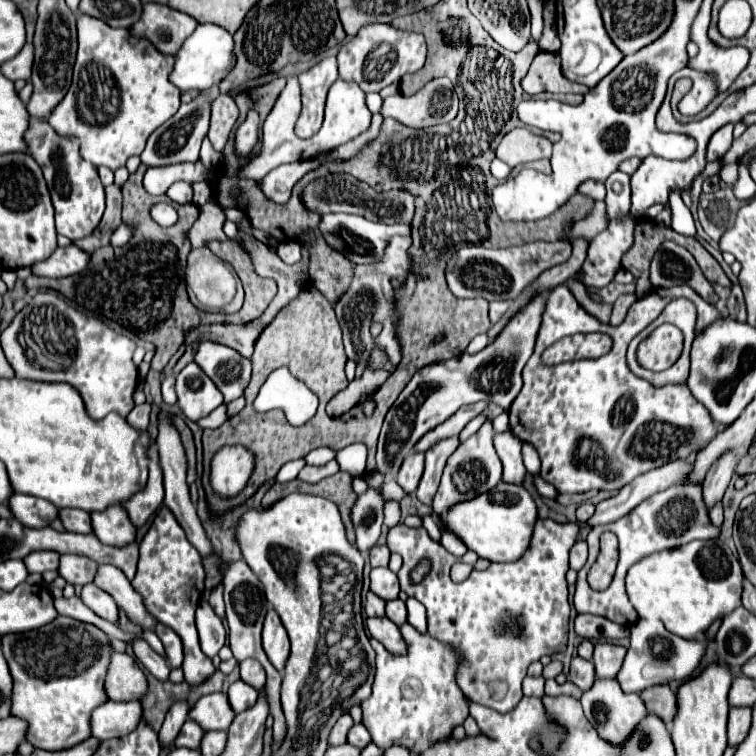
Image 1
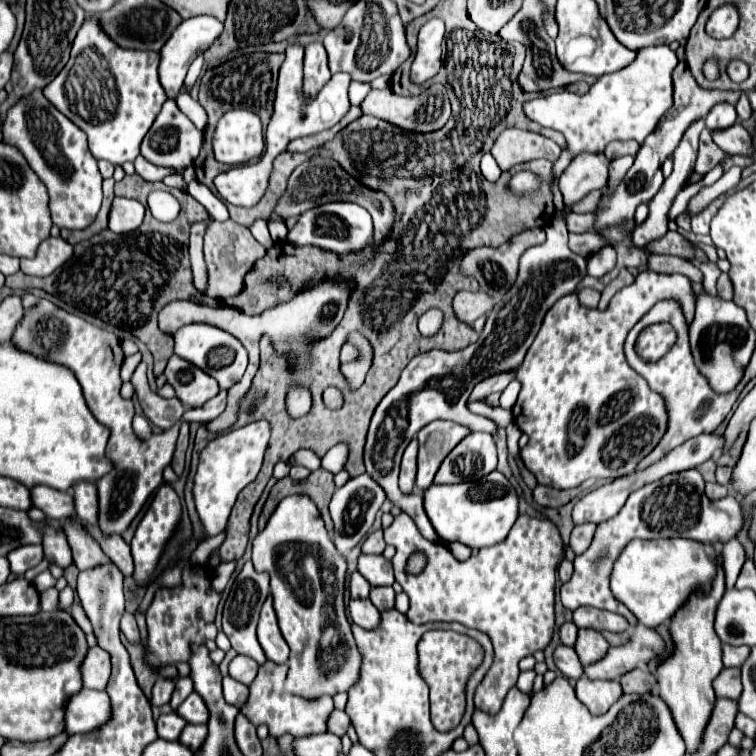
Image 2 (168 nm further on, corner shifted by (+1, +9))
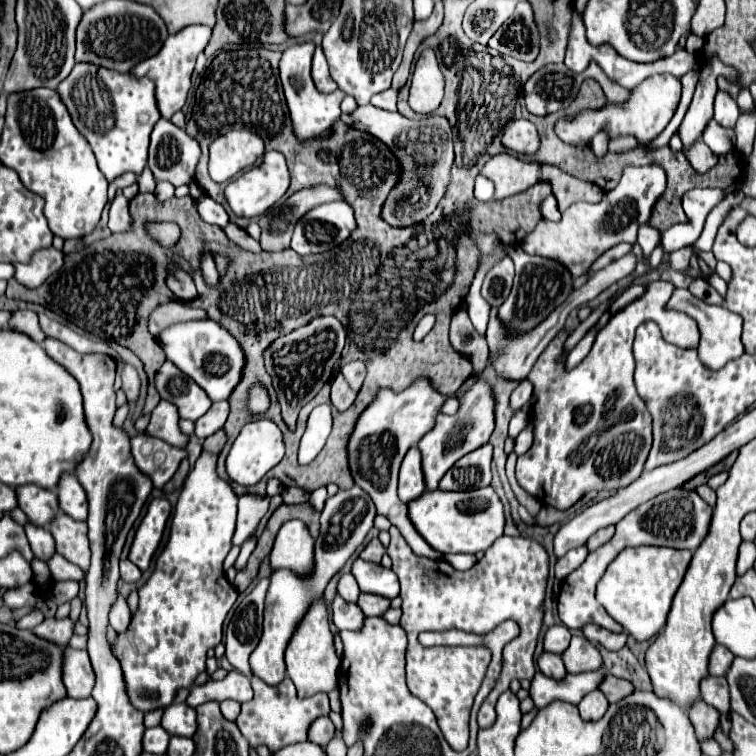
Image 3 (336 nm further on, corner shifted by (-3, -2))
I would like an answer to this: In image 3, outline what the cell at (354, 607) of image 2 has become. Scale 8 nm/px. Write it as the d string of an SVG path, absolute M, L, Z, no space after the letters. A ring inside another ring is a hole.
M337 595L331 603L331 621L333 625L337 625L337 629L361 631L361 625L365 623L365 613L355 603L347 603Z

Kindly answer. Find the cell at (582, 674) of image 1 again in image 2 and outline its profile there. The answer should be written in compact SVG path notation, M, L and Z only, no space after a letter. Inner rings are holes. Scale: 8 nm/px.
M557 646L555 652L553 652L553 660L555 660L555 666L563 672L565 678L569 680L579 680L581 678L581 662L577 660L577 654L573 652L573 648L569 646Z

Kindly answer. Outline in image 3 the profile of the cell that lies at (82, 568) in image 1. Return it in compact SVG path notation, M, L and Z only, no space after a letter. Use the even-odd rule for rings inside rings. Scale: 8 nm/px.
M27 523L25 533L27 533L27 539L29 539L31 549L33 549L37 559L49 561L55 555L55 543L53 543L53 535L51 535L49 529L43 529L43 527L37 527L33 523Z

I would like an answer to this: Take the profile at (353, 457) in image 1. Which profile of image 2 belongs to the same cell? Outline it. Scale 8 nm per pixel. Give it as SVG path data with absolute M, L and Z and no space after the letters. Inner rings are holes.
M337 444L321 458L321 468L331 474L337 474L339 470L343 470L345 460L347 460L347 444Z

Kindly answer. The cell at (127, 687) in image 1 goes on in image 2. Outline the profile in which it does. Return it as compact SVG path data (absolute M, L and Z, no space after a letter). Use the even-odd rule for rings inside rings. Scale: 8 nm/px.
M91 646L87 656L83 658L81 682L83 682L83 688L105 690L105 684L109 682L109 656L105 656L101 648Z

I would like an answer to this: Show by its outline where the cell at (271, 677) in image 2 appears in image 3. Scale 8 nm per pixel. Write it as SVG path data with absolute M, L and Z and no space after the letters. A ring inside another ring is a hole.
M251 677L251 683L253 683L255 697L241 705L241 715L237 723L237 727L241 729L243 737L251 743L251 747L267 745L269 751L275 753L287 745L307 741L309 723L313 723L313 719L319 719L331 713L329 697L325 693L299 699L295 693L293 681L289 677L285 677L277 687L269 687L263 679L257 679L257 677Z

